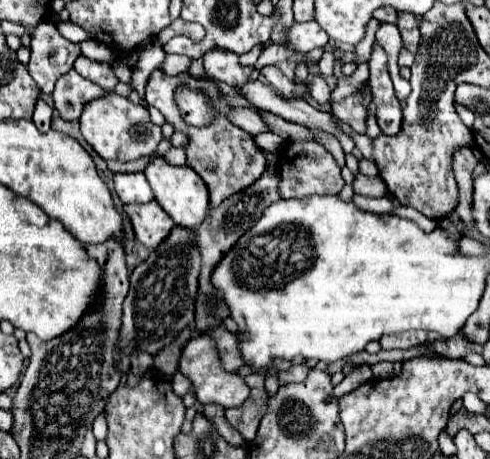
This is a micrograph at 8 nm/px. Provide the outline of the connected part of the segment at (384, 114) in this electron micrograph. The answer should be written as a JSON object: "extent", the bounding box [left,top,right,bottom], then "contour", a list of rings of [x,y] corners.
{"extent":[369,46,401,136],"contour":[[[373,46],[369,60],[369,84],[373,92],[373,102],[377,106],[377,124],[383,134],[395,136],[401,130],[401,106],[393,90],[391,76],[387,72],[387,54],[381,46]]]}

